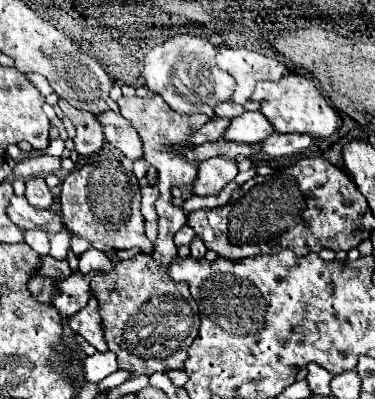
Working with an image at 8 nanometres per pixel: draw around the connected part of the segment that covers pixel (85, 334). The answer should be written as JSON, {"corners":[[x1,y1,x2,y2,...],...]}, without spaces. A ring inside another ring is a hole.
{"corners":[[92,298,86,308,82,308,80,312,76,312,74,316,70,316,70,320,66,320,66,324,80,334,84,340,88,340,96,350,106,352,108,346,104,342,104,334,102,334,102,318,98,314,98,302]]}

